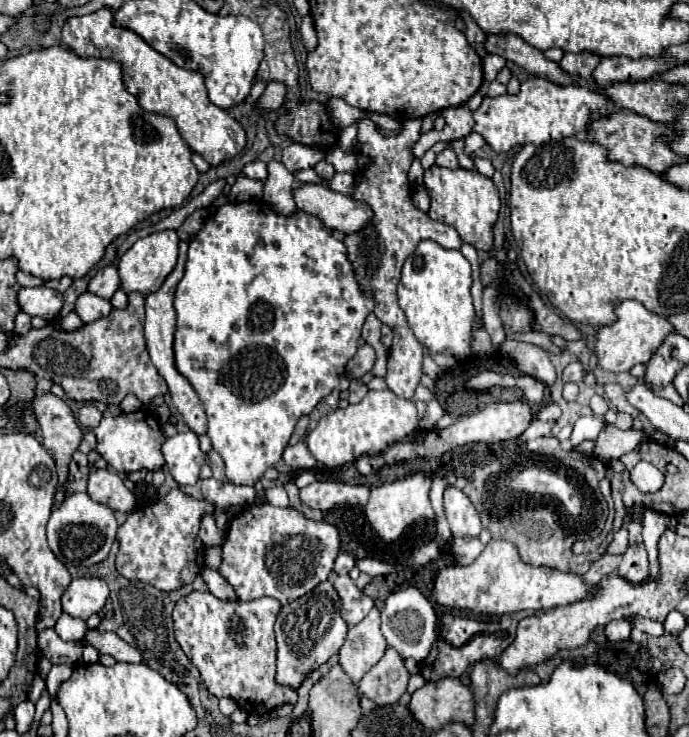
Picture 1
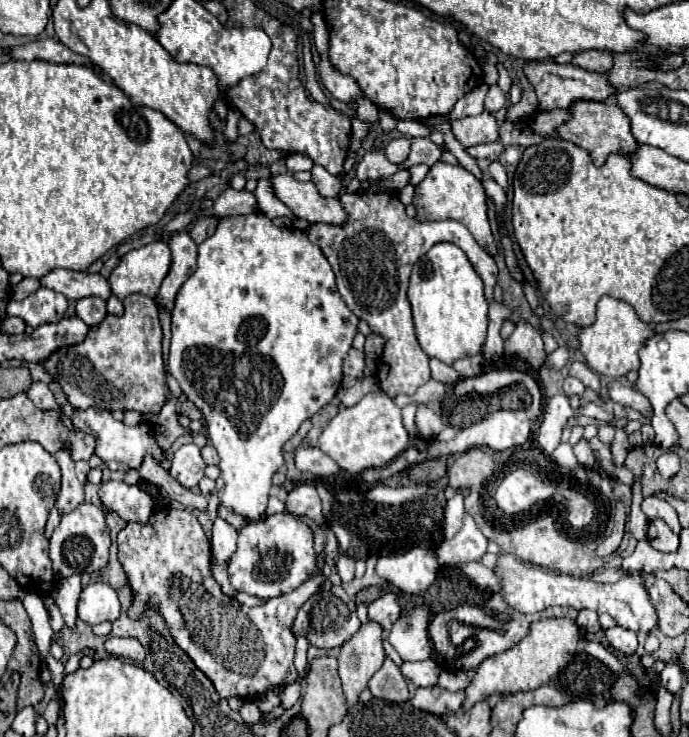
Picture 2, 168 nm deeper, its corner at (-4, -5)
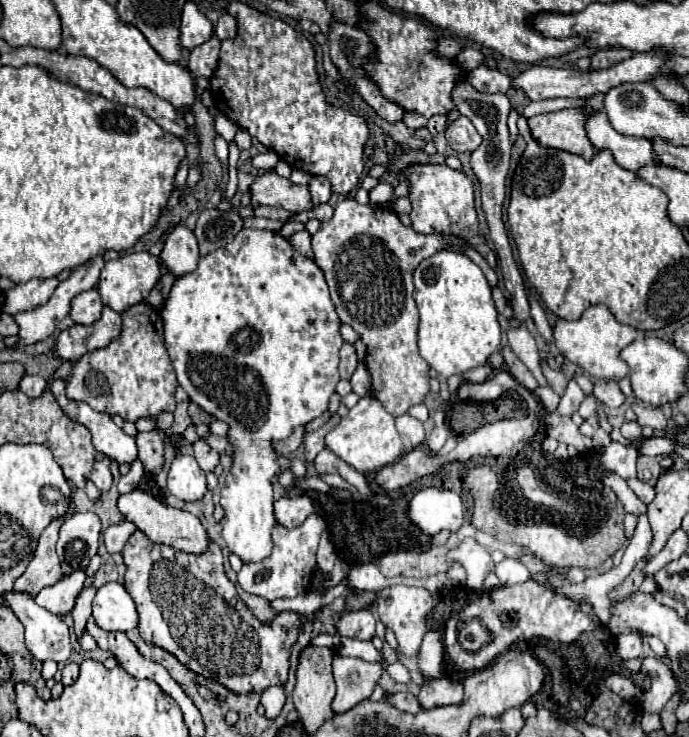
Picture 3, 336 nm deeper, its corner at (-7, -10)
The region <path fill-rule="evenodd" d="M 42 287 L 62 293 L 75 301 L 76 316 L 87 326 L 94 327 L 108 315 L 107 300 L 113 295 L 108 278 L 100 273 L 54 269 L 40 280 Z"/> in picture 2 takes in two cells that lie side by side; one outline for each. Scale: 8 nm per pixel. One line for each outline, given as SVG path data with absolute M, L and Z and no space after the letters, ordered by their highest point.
M54 269L40 280L42 287L48 287L56 293L62 293L69 301L84 299L84 297L99 297L107 302L111 295L111 284L108 278L100 273L69 271Z
M84 297L75 301L76 316L87 326L94 327L108 315L107 304L99 297Z

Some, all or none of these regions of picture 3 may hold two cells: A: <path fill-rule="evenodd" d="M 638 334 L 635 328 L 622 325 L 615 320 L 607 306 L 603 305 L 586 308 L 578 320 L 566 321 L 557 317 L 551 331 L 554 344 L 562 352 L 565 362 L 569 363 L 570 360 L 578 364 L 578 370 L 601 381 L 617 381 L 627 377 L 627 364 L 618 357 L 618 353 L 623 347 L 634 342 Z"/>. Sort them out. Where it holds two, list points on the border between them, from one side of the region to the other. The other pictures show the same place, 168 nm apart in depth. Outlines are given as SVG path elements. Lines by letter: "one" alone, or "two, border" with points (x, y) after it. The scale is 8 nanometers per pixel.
A: one

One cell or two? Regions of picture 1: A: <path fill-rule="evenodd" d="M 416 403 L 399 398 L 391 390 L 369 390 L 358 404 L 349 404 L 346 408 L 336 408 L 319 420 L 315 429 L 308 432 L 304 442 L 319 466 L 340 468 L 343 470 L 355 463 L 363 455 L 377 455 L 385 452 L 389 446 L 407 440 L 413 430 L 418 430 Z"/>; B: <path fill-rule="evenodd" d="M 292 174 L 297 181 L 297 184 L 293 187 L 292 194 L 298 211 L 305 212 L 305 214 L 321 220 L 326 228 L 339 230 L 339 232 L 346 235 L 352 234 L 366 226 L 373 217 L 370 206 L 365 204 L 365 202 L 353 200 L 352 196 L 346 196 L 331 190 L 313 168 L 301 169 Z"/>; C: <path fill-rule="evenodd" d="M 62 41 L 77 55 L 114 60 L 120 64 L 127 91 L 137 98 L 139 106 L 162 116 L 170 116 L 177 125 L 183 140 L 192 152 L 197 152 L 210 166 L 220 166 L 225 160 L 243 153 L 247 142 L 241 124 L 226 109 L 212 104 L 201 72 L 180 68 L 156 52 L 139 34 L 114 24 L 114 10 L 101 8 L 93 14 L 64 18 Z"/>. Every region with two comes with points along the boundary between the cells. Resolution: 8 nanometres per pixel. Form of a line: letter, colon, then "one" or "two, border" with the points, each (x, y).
A: one
B: two, border (297, 183), (311, 182), (324, 183)
C: one

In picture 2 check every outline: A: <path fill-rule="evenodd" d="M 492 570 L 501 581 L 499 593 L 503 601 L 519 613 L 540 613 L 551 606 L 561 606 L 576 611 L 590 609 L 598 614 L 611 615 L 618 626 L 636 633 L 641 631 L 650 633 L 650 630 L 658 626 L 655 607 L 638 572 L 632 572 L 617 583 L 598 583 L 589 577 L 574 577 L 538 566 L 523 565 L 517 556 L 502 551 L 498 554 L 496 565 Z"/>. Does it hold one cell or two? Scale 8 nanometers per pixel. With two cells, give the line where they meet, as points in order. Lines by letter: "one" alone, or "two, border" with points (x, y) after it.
A: one

